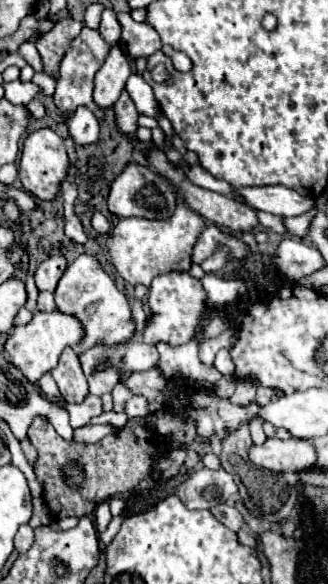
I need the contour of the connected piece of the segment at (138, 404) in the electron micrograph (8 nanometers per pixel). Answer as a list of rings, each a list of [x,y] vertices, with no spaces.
[[[140,395],[130,397],[130,399],[124,403],[124,413],[126,413],[128,417],[142,417],[142,415],[148,415],[148,409],[146,409],[144,399],[140,399]]]

